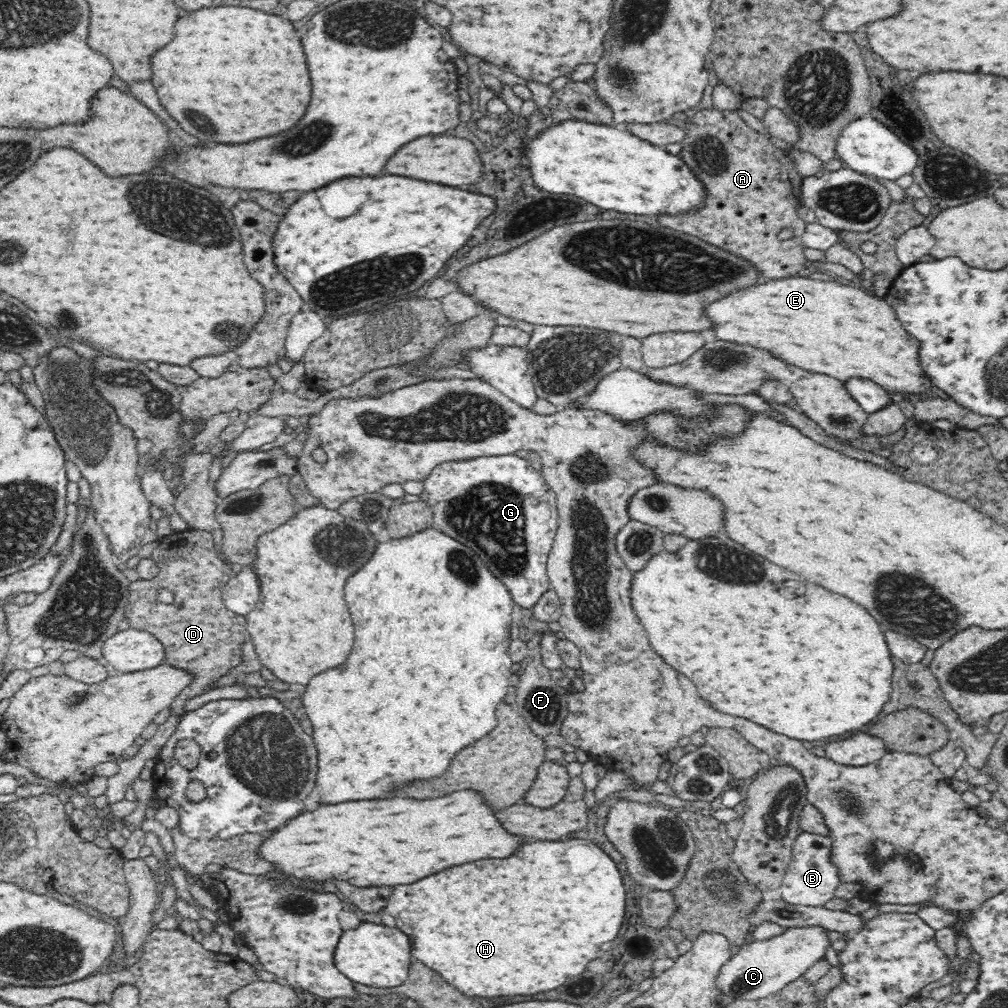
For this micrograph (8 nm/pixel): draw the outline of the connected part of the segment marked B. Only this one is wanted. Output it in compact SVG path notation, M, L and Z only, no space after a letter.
M801 832L791 848L791 861L784 869L781 899L790 904L822 907L834 898L834 891L841 884L838 869L831 863L833 838L812 832Z

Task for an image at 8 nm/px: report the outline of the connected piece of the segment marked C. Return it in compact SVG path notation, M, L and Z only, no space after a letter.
M806 926L806 928L788 928L782 934L768 940L749 941L745 945L735 949L732 958L722 966L717 976L717 989L726 996L732 996L733 1000L742 998L746 1000L758 1000L775 992L781 991L788 983L792 983L812 966L824 954L832 941L828 939L826 930L821 926Z

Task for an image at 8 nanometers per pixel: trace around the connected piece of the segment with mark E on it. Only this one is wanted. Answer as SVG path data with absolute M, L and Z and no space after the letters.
M798 275L780 280L768 280L768 282L764 282L764 284L756 284L756 286L750 286L750 288L746 288L746 290L742 290L742 292L732 292L732 294L724 296L722 300L716 300L714 304L706 306L706 316L710 316L710 320L714 322L714 332L716 332L716 338L718 338L718 340L728 340L728 342L734 342L734 344L746 344L746 346L754 346L754 348L762 348L762 350L774 352L774 356L778 356L778 358L784 360L786 364L794 364L794 366L798 366L798 368L803 368L810 372L816 372L828 377L832 376L842 382L848 380L850 377L860 377L874 381L876 384L883 386L892 393L908 393L915 395L928 393L928 390L933 386L932 382L930 382L930 377L922 370L921 361L918 360L920 341L902 328L894 309L890 307L883 298L872 297L865 294L865 292L862 292L860 289L845 286L844 282L840 280L823 282L822 280L801 278Z

